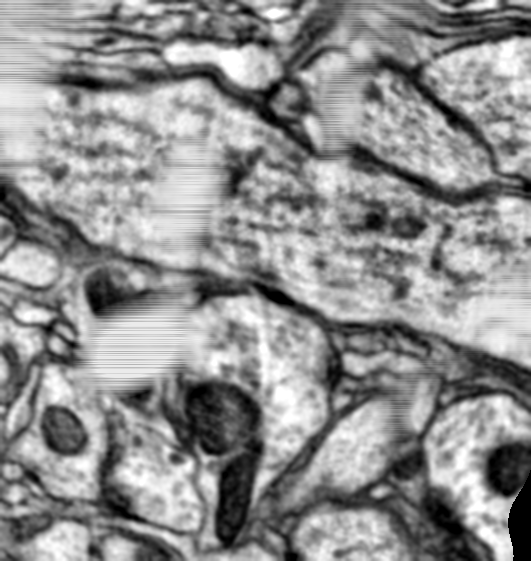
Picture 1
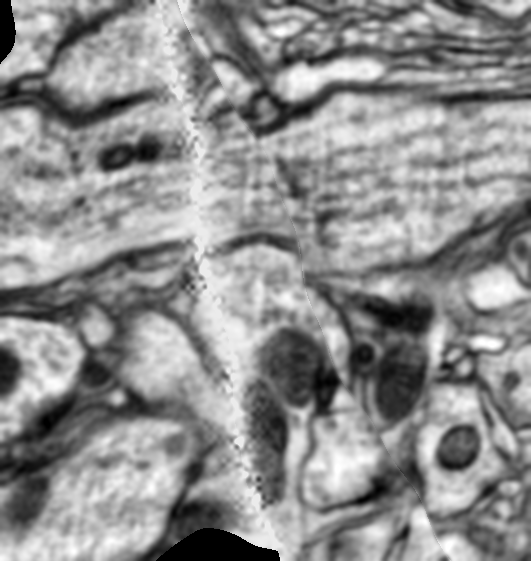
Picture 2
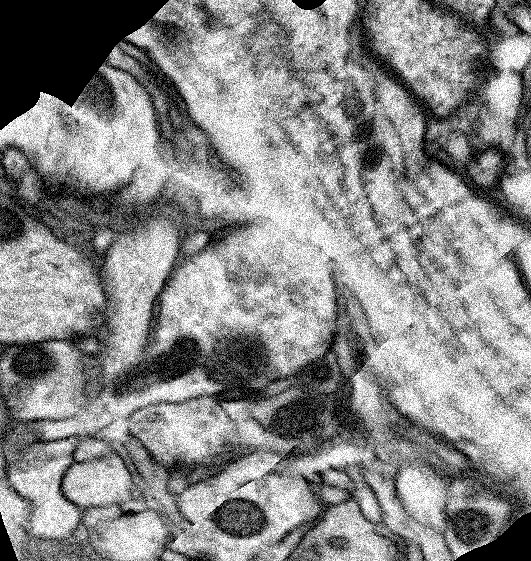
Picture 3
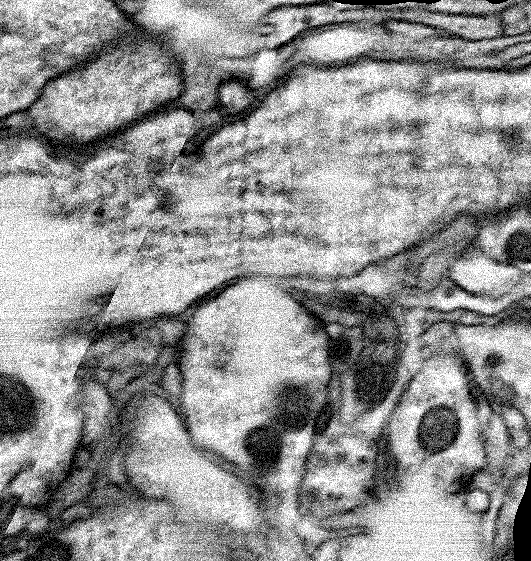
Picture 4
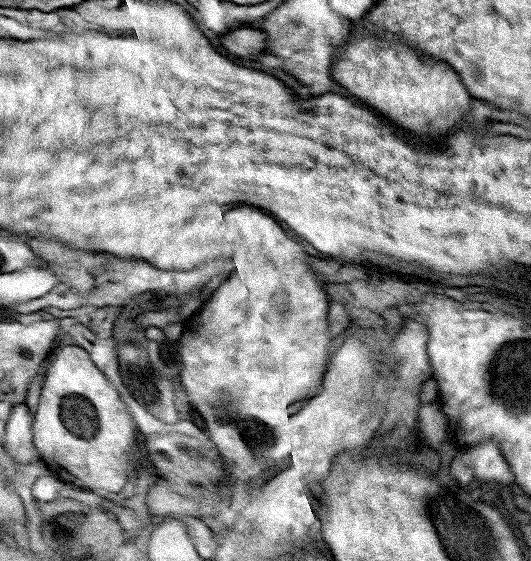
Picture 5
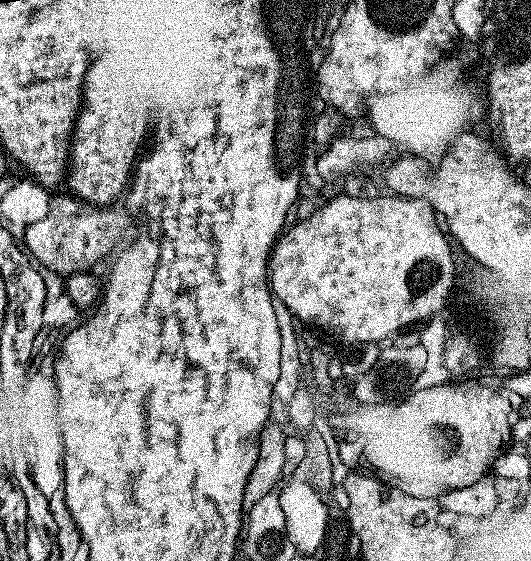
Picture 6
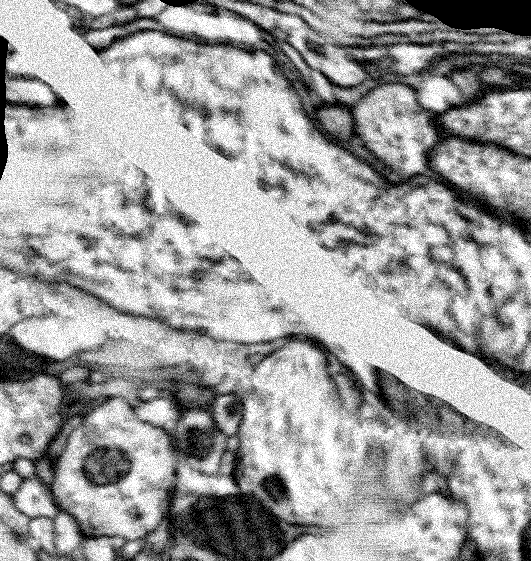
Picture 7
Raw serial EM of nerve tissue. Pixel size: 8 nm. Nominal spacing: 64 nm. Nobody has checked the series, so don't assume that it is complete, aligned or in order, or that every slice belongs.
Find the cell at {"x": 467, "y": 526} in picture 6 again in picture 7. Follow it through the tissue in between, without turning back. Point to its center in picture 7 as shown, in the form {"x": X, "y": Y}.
{"x": 10, "y": 483}

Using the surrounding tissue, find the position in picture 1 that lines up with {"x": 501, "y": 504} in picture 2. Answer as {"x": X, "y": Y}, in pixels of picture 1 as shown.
{"x": 19, "y": 491}

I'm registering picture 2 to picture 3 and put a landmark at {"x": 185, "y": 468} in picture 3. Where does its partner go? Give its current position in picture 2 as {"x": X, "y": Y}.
{"x": 382, "y": 472}

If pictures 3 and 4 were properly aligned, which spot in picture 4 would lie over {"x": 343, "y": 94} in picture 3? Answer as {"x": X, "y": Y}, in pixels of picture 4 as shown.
{"x": 109, "y": 180}

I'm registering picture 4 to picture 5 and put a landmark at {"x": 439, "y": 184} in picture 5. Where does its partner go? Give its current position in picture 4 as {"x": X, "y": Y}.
{"x": 58, "y": 190}

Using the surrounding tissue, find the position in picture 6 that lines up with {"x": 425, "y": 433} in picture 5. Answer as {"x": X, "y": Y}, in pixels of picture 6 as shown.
{"x": 455, "y": 79}

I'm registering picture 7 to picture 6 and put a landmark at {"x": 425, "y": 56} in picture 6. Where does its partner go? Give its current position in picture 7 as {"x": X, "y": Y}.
{"x": 497, "y": 556}

